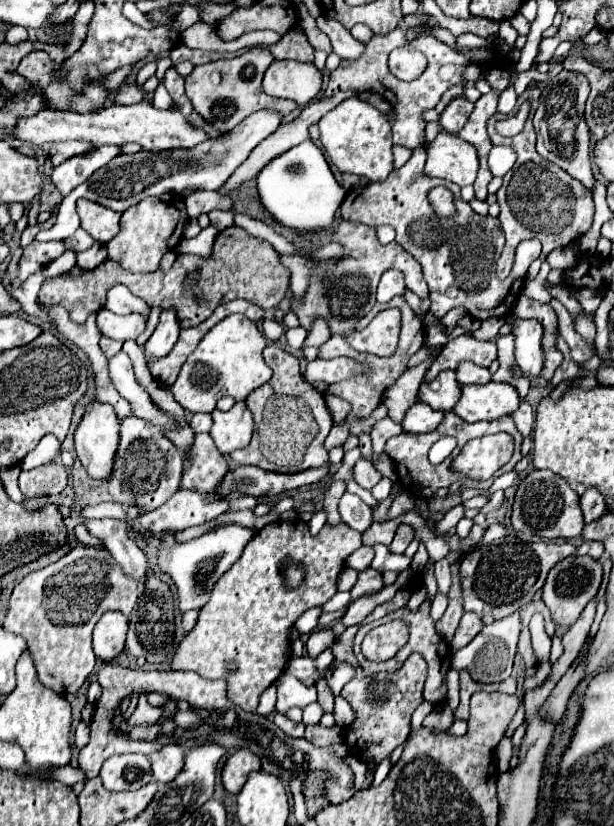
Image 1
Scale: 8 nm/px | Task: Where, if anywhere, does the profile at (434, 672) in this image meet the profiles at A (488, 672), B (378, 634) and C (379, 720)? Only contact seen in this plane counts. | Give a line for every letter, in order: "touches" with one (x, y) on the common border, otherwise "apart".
A: touches (451, 659)
B: touches (379, 625)
C: touches (426, 668)

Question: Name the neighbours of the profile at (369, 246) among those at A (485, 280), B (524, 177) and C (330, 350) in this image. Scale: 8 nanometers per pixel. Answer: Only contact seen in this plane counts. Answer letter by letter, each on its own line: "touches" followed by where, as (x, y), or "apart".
A: touches (417, 262)
B: apart
C: touches (342, 337)

